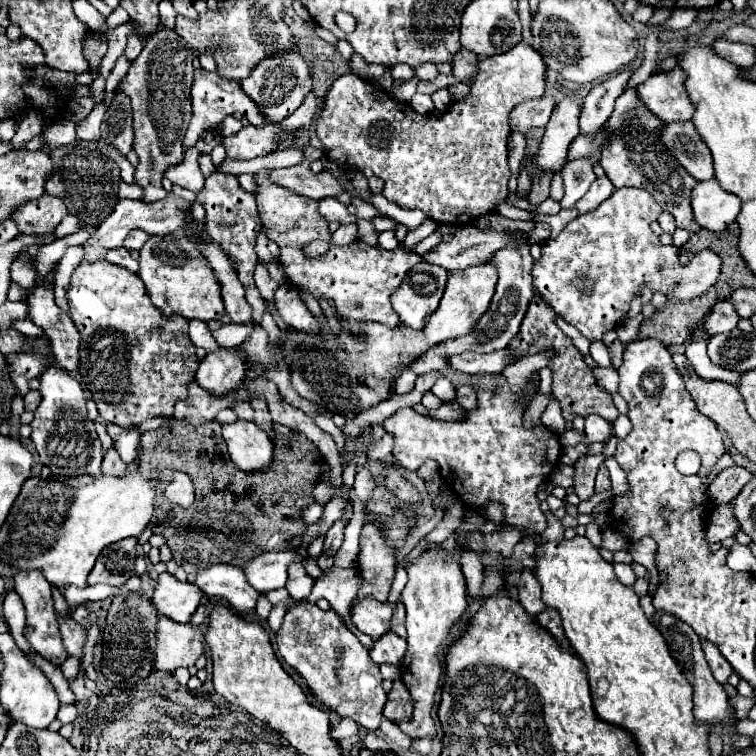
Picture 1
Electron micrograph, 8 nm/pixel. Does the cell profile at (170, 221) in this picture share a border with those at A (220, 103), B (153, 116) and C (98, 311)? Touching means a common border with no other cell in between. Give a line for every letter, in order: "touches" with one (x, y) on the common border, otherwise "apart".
A: apart
B: touches (153, 202)
C: touches (94, 261)

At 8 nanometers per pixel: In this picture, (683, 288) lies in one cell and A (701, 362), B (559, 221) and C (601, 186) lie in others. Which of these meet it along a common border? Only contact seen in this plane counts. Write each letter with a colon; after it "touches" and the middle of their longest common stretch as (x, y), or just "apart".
A: apart
B: touches (564, 227)
C: touches (599, 204)

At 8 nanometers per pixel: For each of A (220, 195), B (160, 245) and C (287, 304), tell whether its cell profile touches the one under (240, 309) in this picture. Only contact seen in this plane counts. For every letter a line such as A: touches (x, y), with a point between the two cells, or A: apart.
A: touches (236, 274)
B: touches (214, 276)
C: apart

